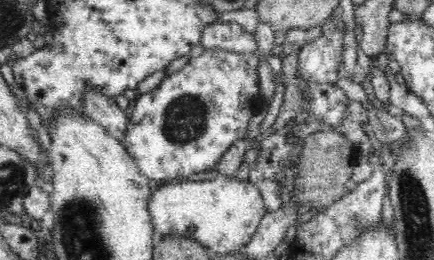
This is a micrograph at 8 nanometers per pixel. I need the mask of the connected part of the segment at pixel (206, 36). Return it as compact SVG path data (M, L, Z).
M237 22L212 23L203 30L202 44L206 50L211 48L224 48L224 50L239 52L239 54L252 54L257 52L259 44L253 36L237 24Z

